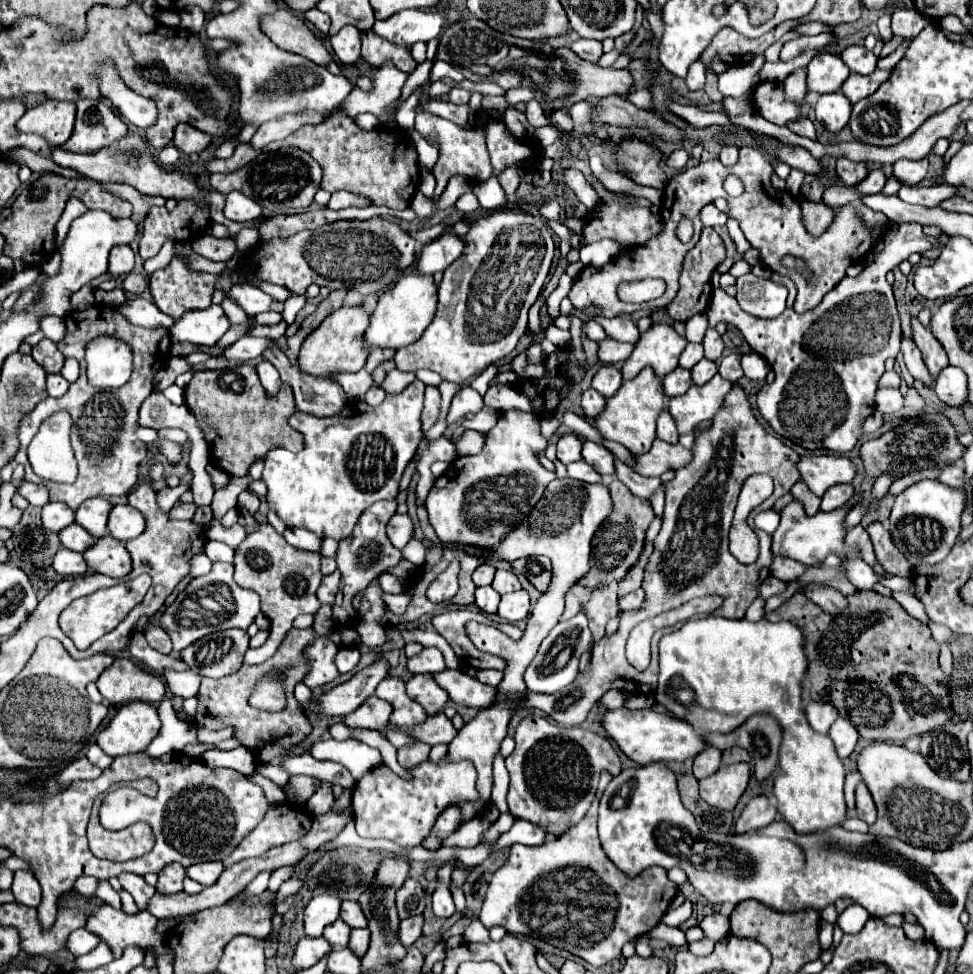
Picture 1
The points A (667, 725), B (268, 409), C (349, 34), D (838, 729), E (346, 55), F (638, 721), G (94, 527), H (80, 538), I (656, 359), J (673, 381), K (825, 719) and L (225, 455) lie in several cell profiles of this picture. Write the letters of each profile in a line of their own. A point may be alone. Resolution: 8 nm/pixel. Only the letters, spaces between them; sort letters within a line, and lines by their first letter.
A F
B L
C E
D
G
H
I
J
K

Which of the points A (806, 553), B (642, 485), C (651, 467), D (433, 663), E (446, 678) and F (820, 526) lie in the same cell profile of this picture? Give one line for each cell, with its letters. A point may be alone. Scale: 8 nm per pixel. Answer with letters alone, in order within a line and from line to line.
A F
B
C
D
E

